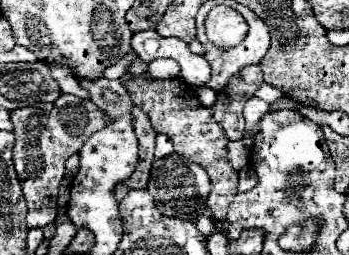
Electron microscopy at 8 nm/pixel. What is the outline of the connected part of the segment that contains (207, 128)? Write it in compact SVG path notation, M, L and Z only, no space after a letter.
M133 50L127 52L127 56L123 56L123 60L105 68L105 78L119 80L127 88L133 102L143 112L147 112L153 130L157 134L165 134L171 138L177 154L181 154L183 158L189 158L191 162L201 164L201 168L209 174L209 178L213 182L211 192L207 196L207 206L213 212L215 220L225 220L227 208L229 208L233 196L237 194L237 172L227 164L227 150L225 150L227 138L225 138L223 128L219 128L219 124L211 116L211 110L203 108L199 104L199 98L195 96L195 88L191 88L185 80L181 80L181 78L155 80L147 72L133 76L133 74L129 74L129 68L135 60L137 60L137 54Z

